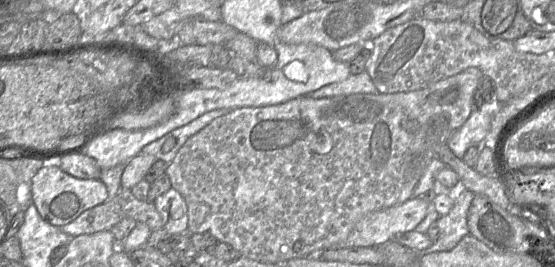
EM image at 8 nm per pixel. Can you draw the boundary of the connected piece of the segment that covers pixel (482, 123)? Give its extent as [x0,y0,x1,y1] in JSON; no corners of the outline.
[447,92,504,159]

